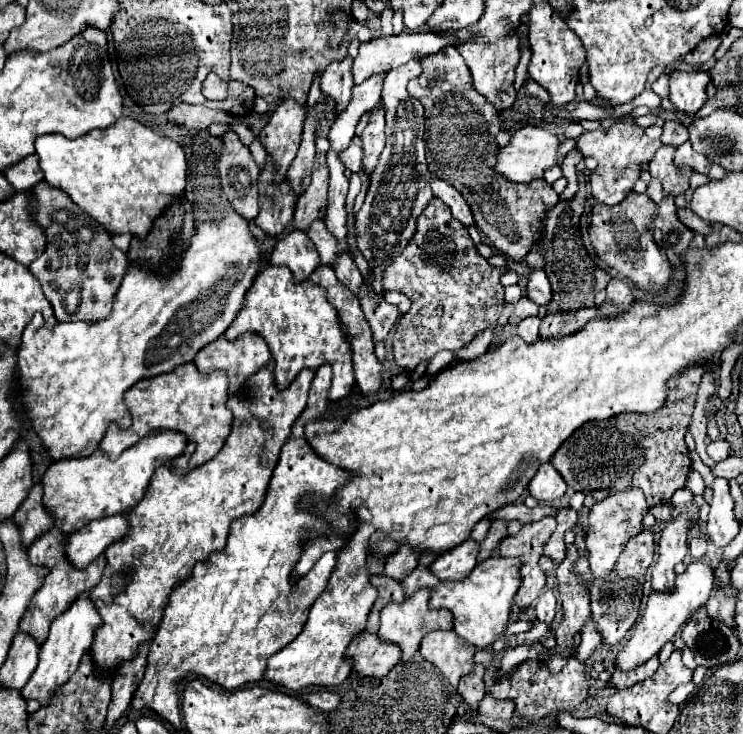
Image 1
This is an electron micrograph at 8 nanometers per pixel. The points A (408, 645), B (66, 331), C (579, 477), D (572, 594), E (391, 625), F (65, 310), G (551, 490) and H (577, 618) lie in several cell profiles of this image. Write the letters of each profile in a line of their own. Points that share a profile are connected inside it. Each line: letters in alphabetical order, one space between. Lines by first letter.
A E
B
C
D H
F
G

